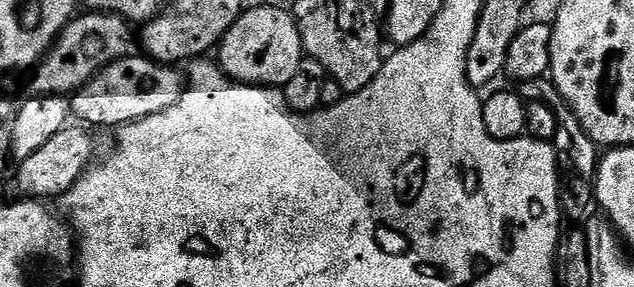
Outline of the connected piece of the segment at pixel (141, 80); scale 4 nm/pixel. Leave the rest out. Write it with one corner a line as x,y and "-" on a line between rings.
127,56
111,62
103,68
91,82
87,82
81,90
72,95
72,114
87,127
111,126
117,128
127,122
135,122
148,116
156,116
156,112
164,112
164,108
172,108
176,100
180,100
184,89
184,78
177,74
175,67
163,64
145,56

